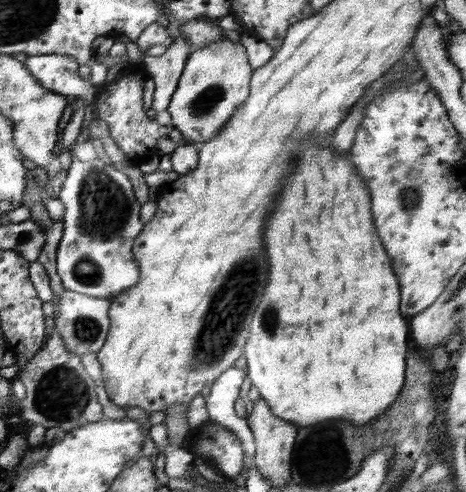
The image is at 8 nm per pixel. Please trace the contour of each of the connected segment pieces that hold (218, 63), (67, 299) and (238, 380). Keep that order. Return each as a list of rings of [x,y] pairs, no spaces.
[[[231,35],[191,52],[167,108],[171,126],[191,144],[199,146],[220,134],[248,98],[252,64],[246,58],[246,52],[238,37]]]
[[[66,289],[60,293],[58,301],[58,317],[55,320],[56,332],[66,344],[70,352],[82,354],[98,353],[105,341],[108,340],[112,322],[109,318],[109,307],[112,305],[110,298],[96,298]]]
[[[236,366],[228,368],[212,383],[211,391],[205,400],[209,420],[229,427],[241,439],[242,446],[246,449],[248,472],[249,464],[254,462],[256,455],[255,438],[247,419],[240,419],[235,413],[235,402],[246,376],[248,376],[246,370],[238,369]]]

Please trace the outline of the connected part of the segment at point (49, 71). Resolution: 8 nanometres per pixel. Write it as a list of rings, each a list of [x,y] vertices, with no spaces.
[[[42,54],[29,56],[26,66],[40,84],[54,93],[68,98],[78,96],[87,104],[94,103],[95,88],[90,81],[78,75],[79,62],[66,54]]]

